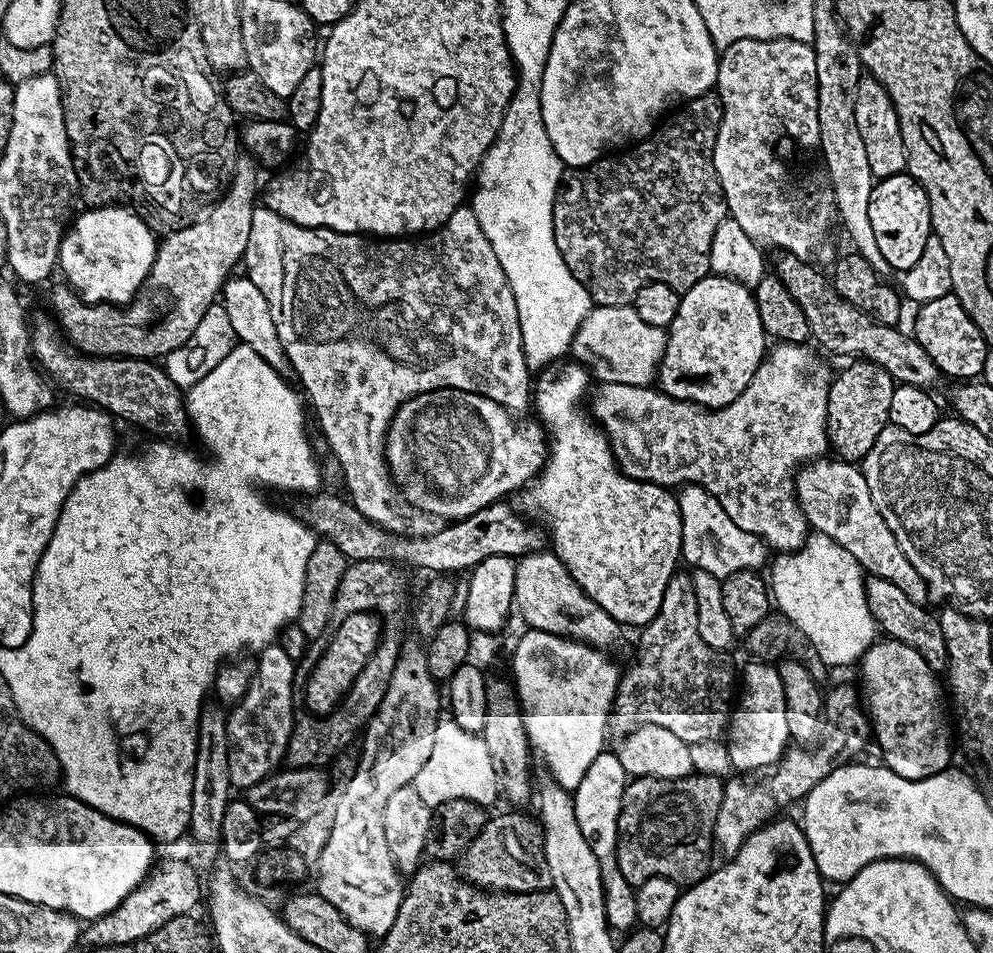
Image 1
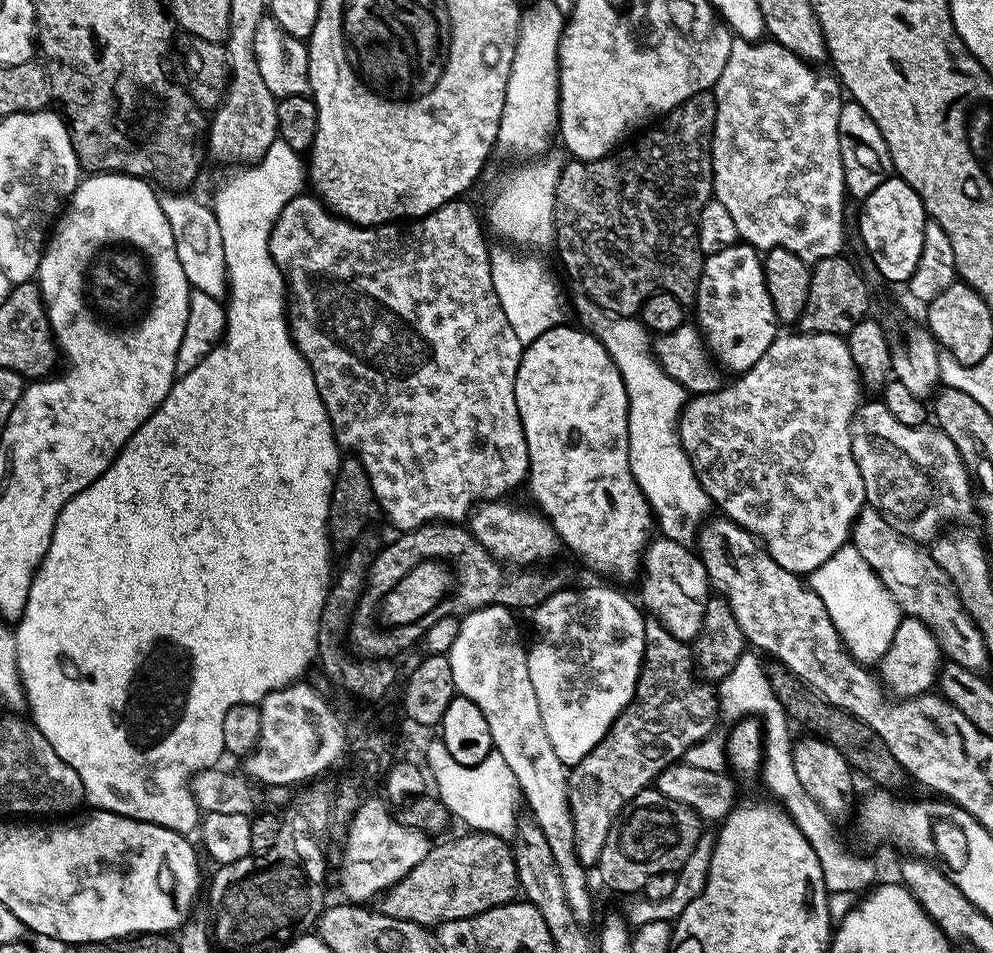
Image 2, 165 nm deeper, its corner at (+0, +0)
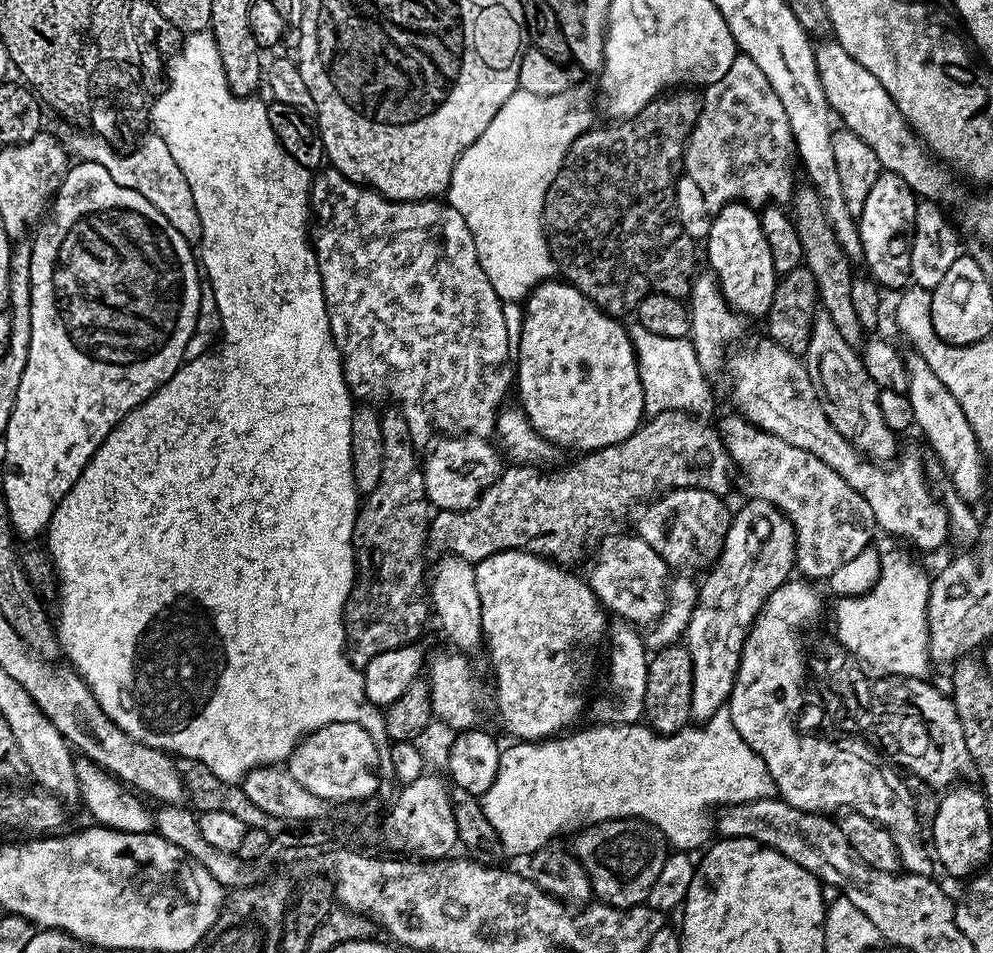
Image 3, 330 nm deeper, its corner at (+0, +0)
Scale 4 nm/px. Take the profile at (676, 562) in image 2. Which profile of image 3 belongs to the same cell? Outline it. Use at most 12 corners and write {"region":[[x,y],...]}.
{"region":[[635,534],[608,540],[586,573],[609,613],[651,626],[670,565]]}

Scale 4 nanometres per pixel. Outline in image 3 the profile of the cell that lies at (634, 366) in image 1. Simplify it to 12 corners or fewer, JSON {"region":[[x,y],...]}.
{"region":[[767,338],[727,353],[744,419],[826,462],[879,529],[949,539],[925,461],[882,468],[822,410],[803,359]]}

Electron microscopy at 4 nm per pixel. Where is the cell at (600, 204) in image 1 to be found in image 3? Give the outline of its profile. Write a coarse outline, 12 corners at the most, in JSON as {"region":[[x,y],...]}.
{"region":[[704,101],[589,128],[544,199],[559,275],[610,316],[692,291],[676,221]]}

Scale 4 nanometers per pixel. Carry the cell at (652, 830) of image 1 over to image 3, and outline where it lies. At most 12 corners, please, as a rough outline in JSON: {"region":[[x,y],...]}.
{"region":[[601,820],[570,848],[593,897],[645,903],[670,854],[644,820]]}

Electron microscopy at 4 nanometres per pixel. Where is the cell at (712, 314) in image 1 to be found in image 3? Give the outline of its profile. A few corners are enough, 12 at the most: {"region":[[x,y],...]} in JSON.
{"region":[[757,209],[712,216],[707,267],[728,305],[767,317],[778,274]]}

